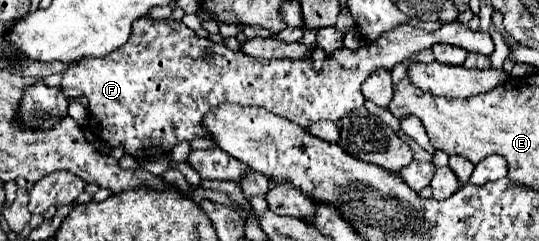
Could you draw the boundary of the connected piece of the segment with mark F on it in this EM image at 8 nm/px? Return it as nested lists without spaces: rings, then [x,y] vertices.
[[[145,16],[143,20],[137,20],[137,22],[133,24],[133,30],[131,30],[131,36],[129,36],[127,44],[123,44],[121,48],[117,48],[115,52],[111,52],[111,56],[103,56],[103,58],[91,58],[91,56],[87,56],[87,58],[79,60],[77,64],[71,64],[71,66],[65,70],[65,74],[63,74],[61,88],[77,88],[77,90],[83,92],[83,96],[89,100],[89,106],[87,106],[87,110],[89,110],[89,126],[91,126],[91,130],[93,130],[103,142],[107,142],[111,148],[123,148],[125,154],[135,156],[135,158],[139,158],[139,160],[153,160],[153,158],[159,158],[159,156],[169,154],[171,148],[173,148],[175,144],[179,144],[179,142],[193,142],[193,140],[197,140],[197,138],[207,138],[207,128],[203,128],[203,116],[205,116],[211,108],[217,108],[219,104],[225,104],[225,102],[247,104],[247,106],[251,106],[251,104],[253,104],[253,106],[263,106],[263,108],[267,108],[269,112],[275,112],[275,114],[279,114],[279,116],[283,116],[283,118],[289,118],[291,122],[299,124],[301,128],[309,128],[313,122],[319,122],[319,120],[339,122],[343,116],[349,116],[353,110],[357,110],[357,108],[363,106],[365,96],[361,94],[361,84],[367,80],[367,76],[369,76],[371,72],[375,72],[379,66],[385,66],[387,70],[391,70],[395,64],[405,62],[409,56],[417,54],[417,52],[423,50],[423,48],[431,48],[435,42],[453,44],[453,46],[465,48],[467,52],[481,52],[481,54],[485,54],[485,56],[489,56],[489,54],[493,52],[493,40],[491,40],[489,34],[479,32],[479,30],[473,32],[473,30],[469,30],[469,28],[467,28],[465,24],[461,24],[461,22],[445,24],[445,26],[441,26],[441,28],[435,30],[435,32],[427,32],[427,30],[411,28],[411,26],[399,26],[399,28],[395,28],[395,30],[391,30],[391,32],[379,36],[375,42],[363,42],[363,46],[361,46],[359,50],[355,50],[355,52],[349,52],[349,50],[341,48],[339,52],[331,54],[331,60],[325,60],[325,62],[323,62],[323,68],[321,68],[321,72],[317,74],[317,72],[313,70],[313,66],[311,66],[311,60],[309,60],[309,62],[301,62],[301,60],[259,60],[259,58],[251,58],[251,56],[247,56],[247,54],[243,54],[243,52],[233,52],[233,50],[229,50],[229,48],[223,46],[223,44],[215,44],[215,42],[211,42],[211,40],[207,40],[207,38],[199,38],[199,36],[197,36],[193,30],[189,30],[183,22],[177,22],[177,20],[153,20],[153,18]]]

